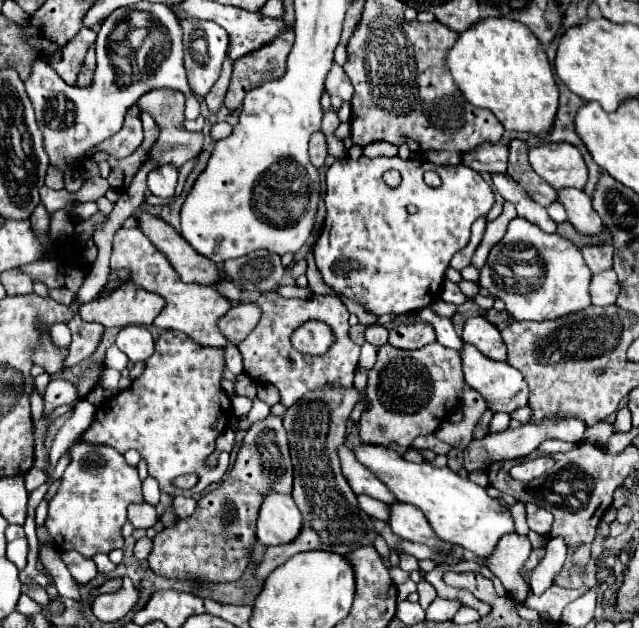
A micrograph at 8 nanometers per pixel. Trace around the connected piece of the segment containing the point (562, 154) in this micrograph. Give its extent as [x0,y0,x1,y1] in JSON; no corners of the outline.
[530,144,588,190]

